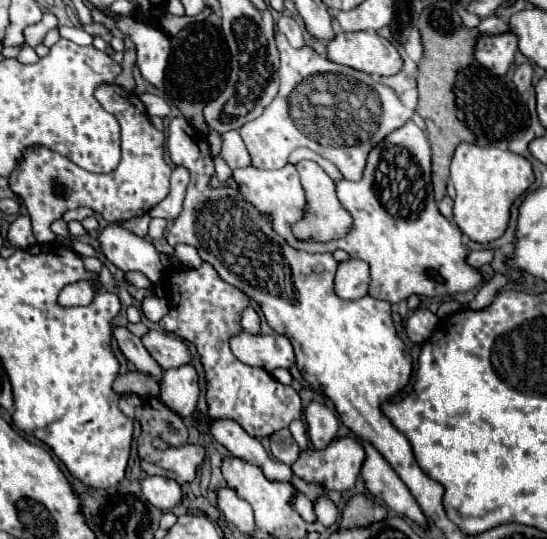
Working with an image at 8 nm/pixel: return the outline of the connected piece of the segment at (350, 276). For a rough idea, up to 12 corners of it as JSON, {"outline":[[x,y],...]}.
{"outline":[[366,261],[338,263],[334,291],[342,299],[368,293]]}

